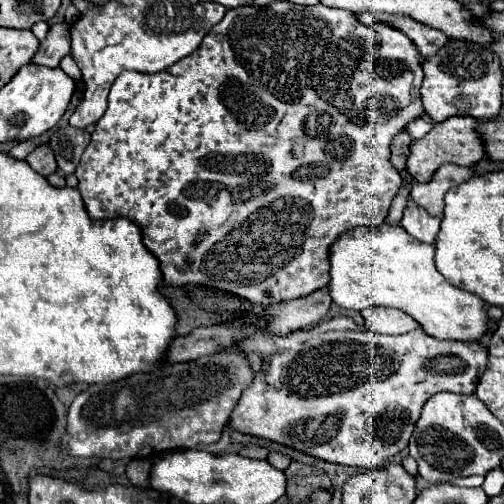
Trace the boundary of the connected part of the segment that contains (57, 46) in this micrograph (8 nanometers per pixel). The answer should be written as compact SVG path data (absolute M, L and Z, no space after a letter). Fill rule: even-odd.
M56 23L50 27L48 37L40 43L40 49L32 57L32 63L46 65L46 67L58 67L62 57L68 51L70 51L70 25Z

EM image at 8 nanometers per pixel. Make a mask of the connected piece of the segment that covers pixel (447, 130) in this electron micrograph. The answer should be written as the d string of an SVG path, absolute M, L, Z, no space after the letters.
M456 115L456 117L448 117L442 123L436 123L432 131L424 135L422 139L412 139L408 161L406 161L406 171L408 175L412 175L416 183L428 183L442 163L456 163L460 167L468 167L468 165L482 161L484 155L486 155L484 143L480 135L476 133L476 119Z

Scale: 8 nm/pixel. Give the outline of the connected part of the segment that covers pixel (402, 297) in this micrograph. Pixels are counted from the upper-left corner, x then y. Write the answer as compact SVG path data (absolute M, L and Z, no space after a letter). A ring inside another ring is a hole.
M384 223L380 229L370 229L370 227L358 227L348 233L344 233L330 249L330 295L336 305L344 309L368 309L372 305L380 307L396 307L410 315L430 337L436 339L452 339L452 341L478 341L484 333L490 329L490 317L488 317L488 307L480 297L462 291L448 283L442 273L434 265L434 245L416 241L406 233L402 225L388 225Z

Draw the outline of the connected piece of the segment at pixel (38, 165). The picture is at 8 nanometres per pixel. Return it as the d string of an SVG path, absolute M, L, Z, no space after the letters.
M40 145L36 151L32 151L28 157L26 157L26 163L40 175L48 177L56 171L56 159L54 159L54 153L48 145Z

